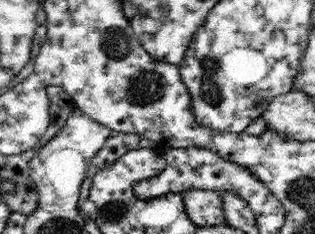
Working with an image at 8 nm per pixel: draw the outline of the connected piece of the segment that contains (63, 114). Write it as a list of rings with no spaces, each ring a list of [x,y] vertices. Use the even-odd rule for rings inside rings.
[[[48,86],[49,115],[46,131],[40,141],[31,149],[31,153],[37,152],[44,144],[51,141],[57,133],[67,124],[67,120],[75,110],[75,100],[70,94],[58,86]]]

